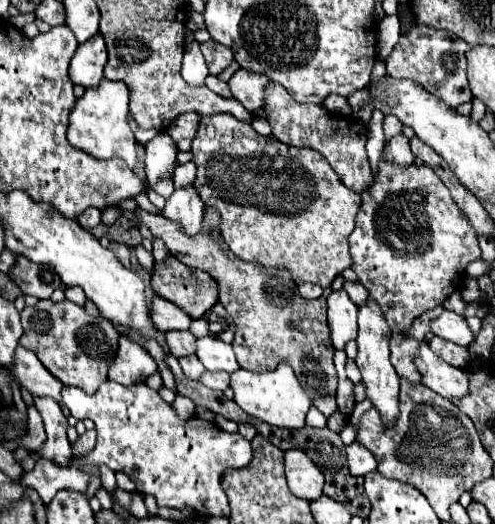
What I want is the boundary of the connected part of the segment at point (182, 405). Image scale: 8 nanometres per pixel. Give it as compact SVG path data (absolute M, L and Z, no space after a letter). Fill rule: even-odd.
M176 395L172 407L178 411L178 415L182 415L182 419L194 415L194 401L188 399L188 397L180 397L180 395Z

